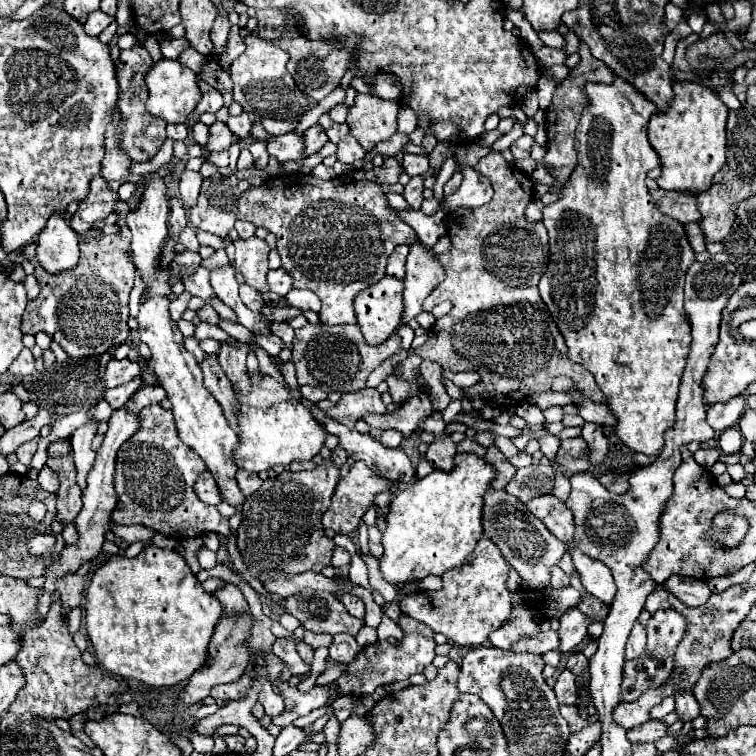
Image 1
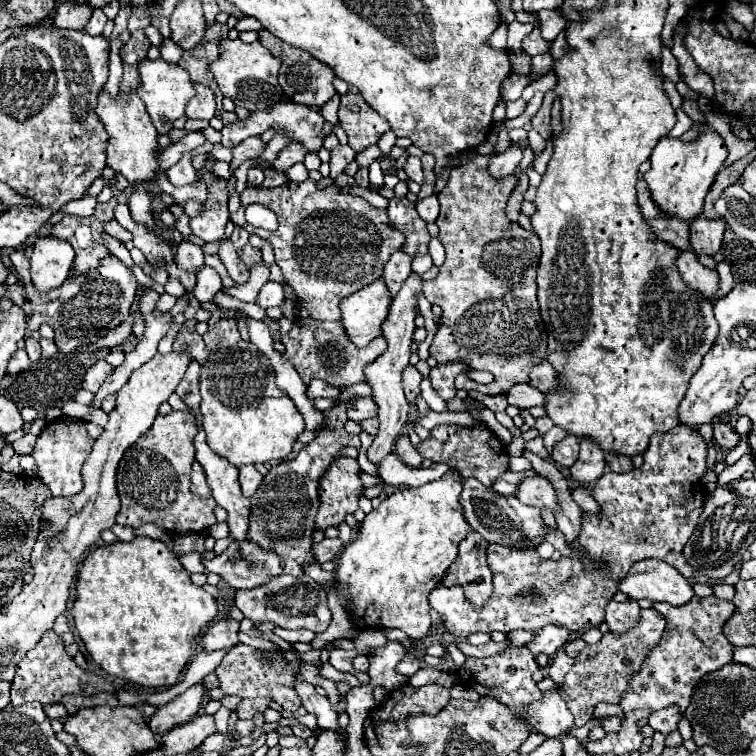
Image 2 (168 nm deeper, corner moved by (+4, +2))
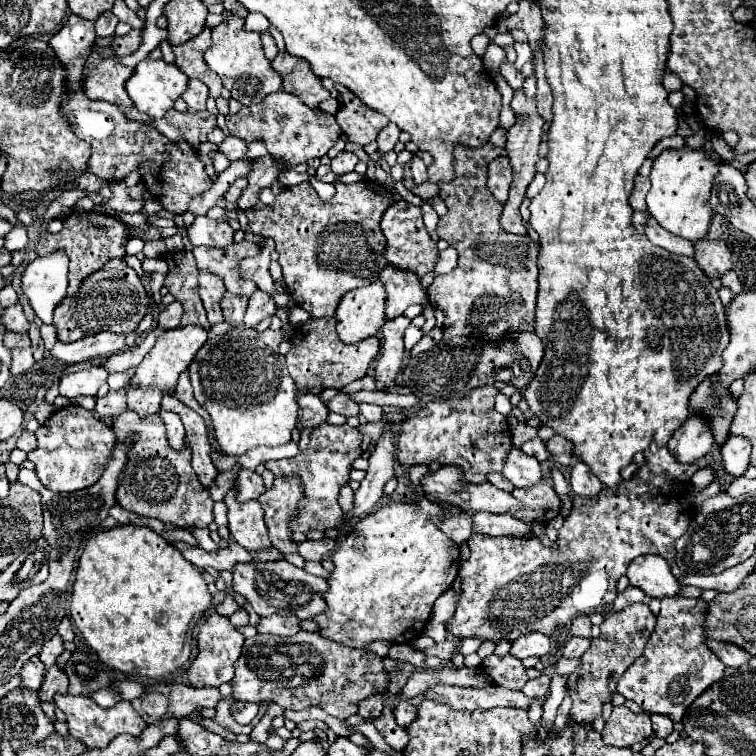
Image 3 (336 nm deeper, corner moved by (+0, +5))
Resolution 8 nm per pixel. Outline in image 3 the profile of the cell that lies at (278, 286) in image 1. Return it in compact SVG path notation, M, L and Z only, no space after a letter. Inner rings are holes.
M256 290L252 294L252 298L248 300L248 308L246 308L246 316L244 316L244 324L248 328L252 328L254 324L258 324L260 320L272 316L276 312L276 302L272 294L266 294L262 290Z

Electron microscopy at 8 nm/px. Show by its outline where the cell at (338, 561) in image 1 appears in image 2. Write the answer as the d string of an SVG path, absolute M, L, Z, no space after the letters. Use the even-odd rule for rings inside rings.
M322 539L320 543L312 545L312 555L316 559L316 563L326 563L326 561L334 561L338 557L342 549L342 541L336 539Z

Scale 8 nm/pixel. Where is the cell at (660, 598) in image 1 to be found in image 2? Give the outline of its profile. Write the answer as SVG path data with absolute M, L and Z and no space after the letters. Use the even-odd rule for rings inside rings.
M710 595L704 599L692 597L692 601L680 607L672 607L670 603L654 603L654 609L664 615L668 625L664 629L662 641L650 651L648 659L644 659L640 671L630 677L628 689L618 703L624 713L634 709L658 711L670 705L678 705L680 711L684 711L700 677L718 671L732 659L732 645L724 637L722 627L736 611L734 603Z

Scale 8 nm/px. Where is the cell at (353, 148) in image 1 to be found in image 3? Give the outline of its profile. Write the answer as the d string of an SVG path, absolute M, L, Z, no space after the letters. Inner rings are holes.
M340 152L336 158L332 158L330 166L332 166L334 174L342 176L346 172L352 172L356 164L358 164L358 156L356 154L352 154L352 152Z

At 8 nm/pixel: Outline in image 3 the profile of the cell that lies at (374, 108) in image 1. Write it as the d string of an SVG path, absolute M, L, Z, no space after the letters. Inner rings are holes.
M336 86L340 92L340 110L336 112L336 122L342 128L342 132L348 136L350 142L356 142L360 146L366 146L374 142L380 134L380 130L390 122L384 114L368 108L360 98L354 96L344 86Z

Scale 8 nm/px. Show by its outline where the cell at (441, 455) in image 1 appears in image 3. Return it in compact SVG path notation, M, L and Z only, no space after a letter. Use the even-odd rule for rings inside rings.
M494 386L476 388L464 398L428 402L418 408L404 410L406 420L398 432L398 462L404 468L414 464L460 464L464 478L482 484L490 472L502 472L504 460L512 448L512 434L506 416L494 410Z

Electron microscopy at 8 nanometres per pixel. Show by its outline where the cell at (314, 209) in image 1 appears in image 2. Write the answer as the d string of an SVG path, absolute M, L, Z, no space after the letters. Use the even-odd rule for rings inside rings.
M314 179L302 183L288 181L270 191L258 187L244 189L240 209L232 215L232 221L272 245L276 265L282 269L286 285L294 289L300 307L308 309L316 321L340 321L340 301L382 277L390 253L404 243L404 235L388 227L384 209L376 209L364 197L344 195L336 185L320 191ZM252 203L260 203L276 213L280 227L274 233L256 229L244 221L244 209Z

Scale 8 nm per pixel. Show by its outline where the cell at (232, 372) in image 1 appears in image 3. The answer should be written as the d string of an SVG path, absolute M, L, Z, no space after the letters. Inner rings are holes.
M226 292L224 298L222 298L222 304L220 304L220 306L222 306L222 312L224 312L224 322L228 322L232 328L244 326L246 304L248 304L248 300Z

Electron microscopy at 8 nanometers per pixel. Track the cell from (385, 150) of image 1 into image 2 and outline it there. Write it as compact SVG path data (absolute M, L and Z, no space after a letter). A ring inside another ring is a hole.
M372 145L372 147L368 147L368 149L364 149L364 151L360 151L358 155L356 155L356 161L358 161L358 165L360 167L368 167L370 163L374 163L374 161L378 161L382 157L382 153L380 153L380 149L376 147L376 145Z

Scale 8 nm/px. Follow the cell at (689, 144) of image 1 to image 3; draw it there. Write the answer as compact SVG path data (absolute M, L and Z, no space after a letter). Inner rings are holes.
M704 148L664 150L652 164L652 172L650 172L652 188L646 196L648 212L658 220L662 228L666 228L676 236L682 236L690 242L706 238L710 220L714 216L712 208L706 202L718 170L720 170L720 162L712 160Z

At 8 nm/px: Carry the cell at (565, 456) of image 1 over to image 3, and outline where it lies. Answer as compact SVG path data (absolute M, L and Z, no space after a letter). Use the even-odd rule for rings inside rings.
M558 434L546 442L546 448L552 454L552 458L554 458L556 464L568 466L572 462L572 458L574 458L574 454L572 454L574 446L572 446L572 442L566 440L566 438L562 438L562 436L558 436Z

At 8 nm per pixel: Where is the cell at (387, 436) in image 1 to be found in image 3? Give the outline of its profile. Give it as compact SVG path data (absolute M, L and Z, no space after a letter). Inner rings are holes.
M360 404L360 414L366 418L366 422L380 422L384 410L376 404Z

